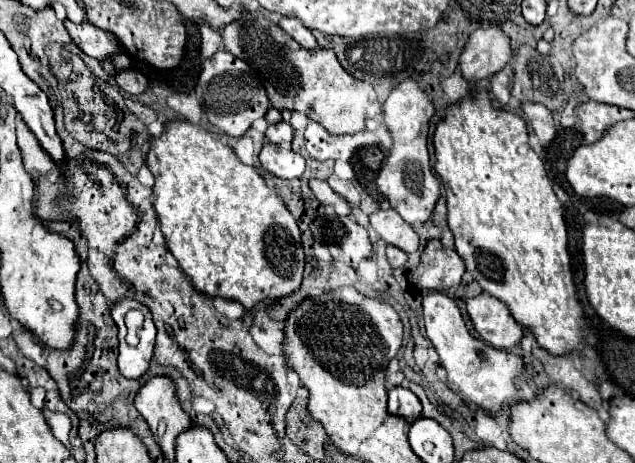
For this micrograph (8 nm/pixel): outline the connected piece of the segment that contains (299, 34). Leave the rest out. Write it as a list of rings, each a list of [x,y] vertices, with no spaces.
[[[281,18],[277,24],[279,24],[279,28],[283,28],[295,42],[299,42],[305,50],[317,48],[317,40],[315,40],[315,36],[311,34],[311,30],[305,28],[297,18]]]

